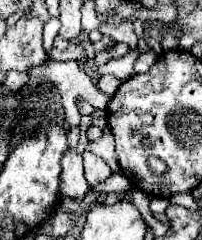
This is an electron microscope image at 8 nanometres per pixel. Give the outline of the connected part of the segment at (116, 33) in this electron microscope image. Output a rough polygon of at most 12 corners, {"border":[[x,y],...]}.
{"border":[[125,20],[113,27],[102,23],[99,31],[117,43],[137,47],[133,23]]}

